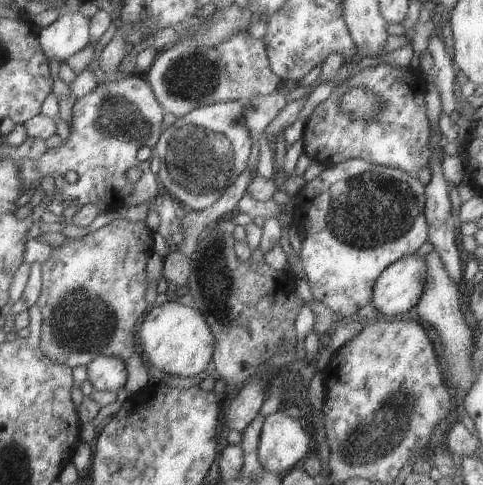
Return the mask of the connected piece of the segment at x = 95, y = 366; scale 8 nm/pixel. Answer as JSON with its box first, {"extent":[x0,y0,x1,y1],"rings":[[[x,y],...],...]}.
{"extent":[85,356,126,392],"rings":[[[96,356],[85,365],[86,379],[95,391],[116,392],[126,383],[126,368],[115,357]]]}

